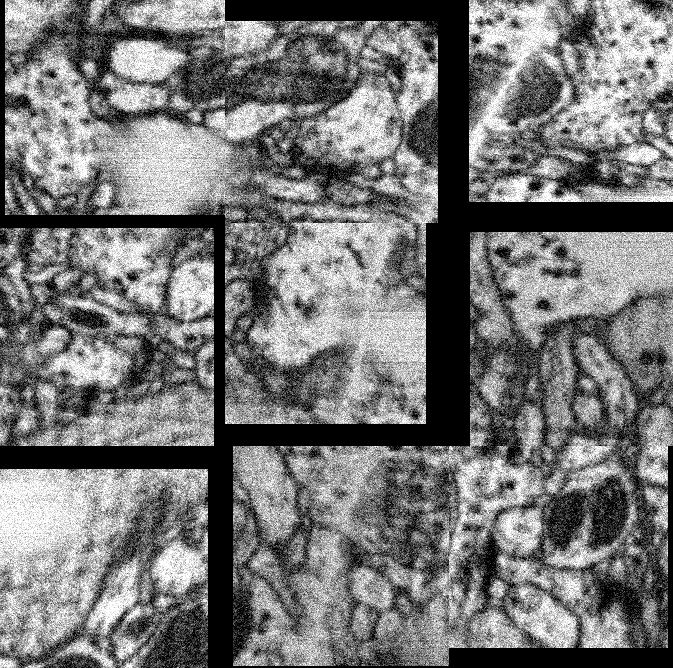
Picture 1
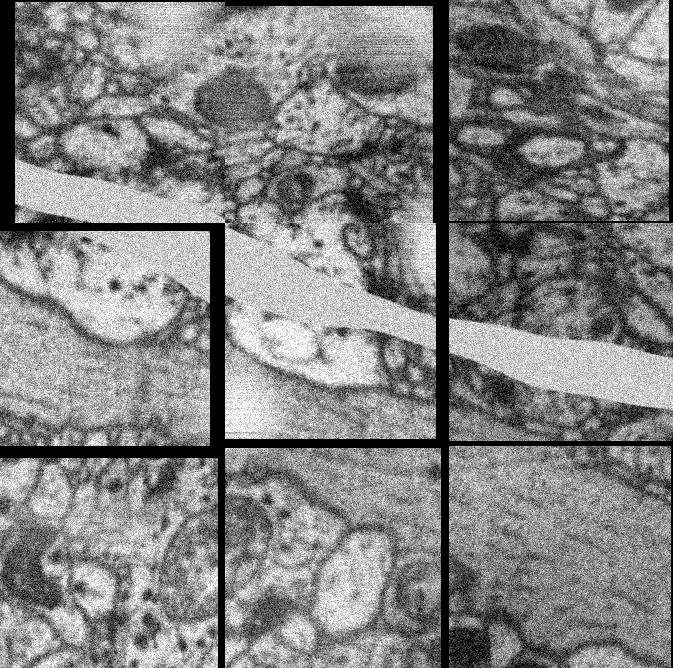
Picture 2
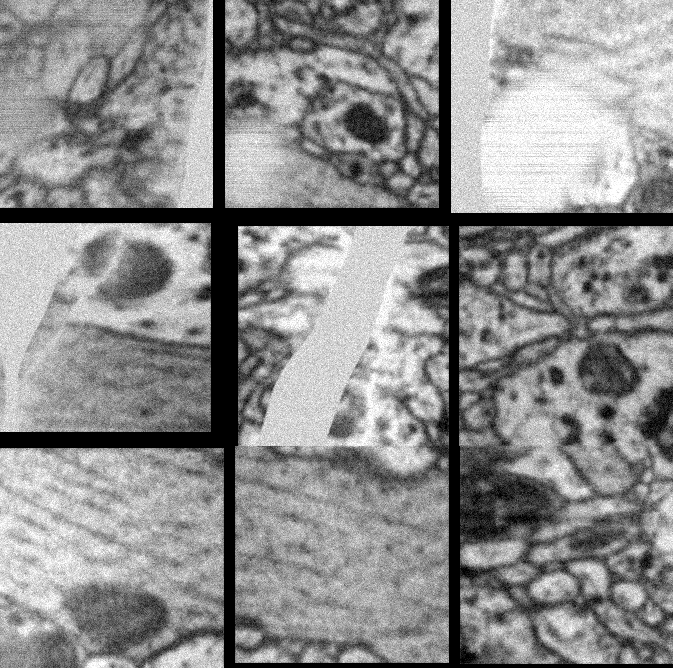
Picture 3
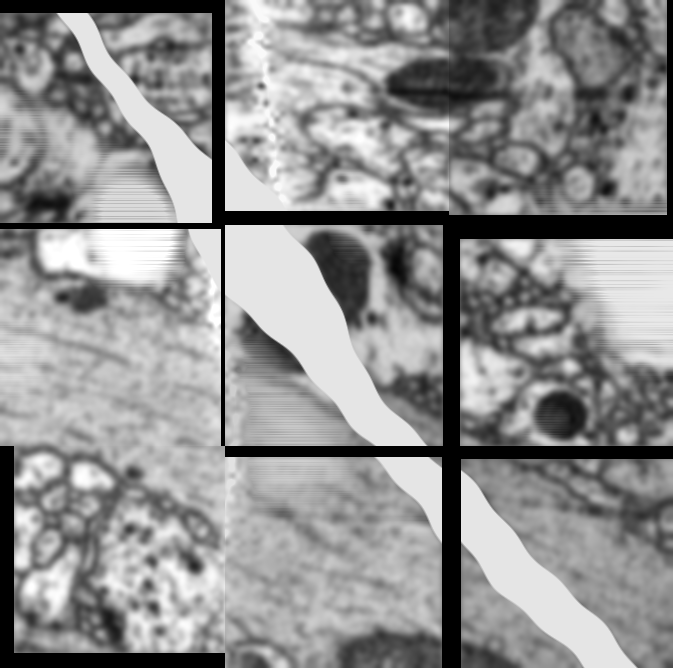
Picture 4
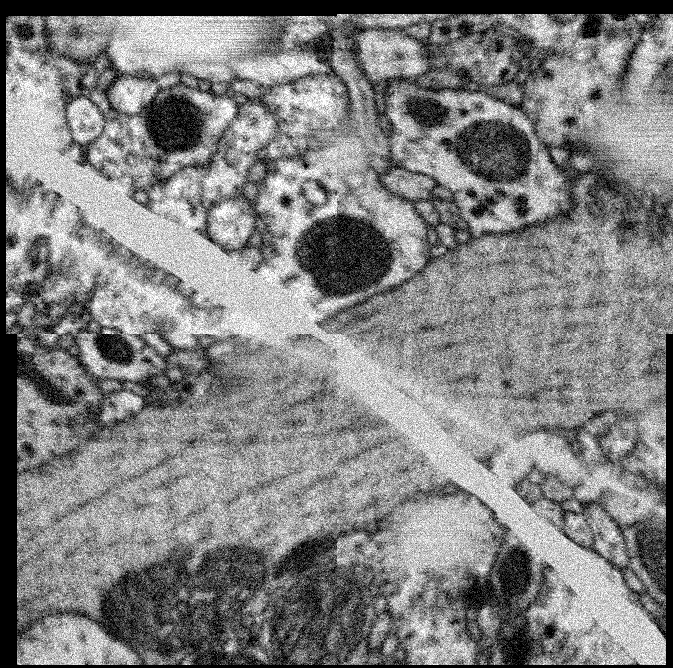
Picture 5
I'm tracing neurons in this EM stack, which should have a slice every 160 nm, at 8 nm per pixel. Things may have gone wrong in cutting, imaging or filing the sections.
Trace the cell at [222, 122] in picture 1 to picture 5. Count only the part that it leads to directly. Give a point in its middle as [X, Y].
[126, 95]

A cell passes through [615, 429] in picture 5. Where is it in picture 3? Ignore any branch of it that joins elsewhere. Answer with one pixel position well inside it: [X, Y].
[35, 2]

